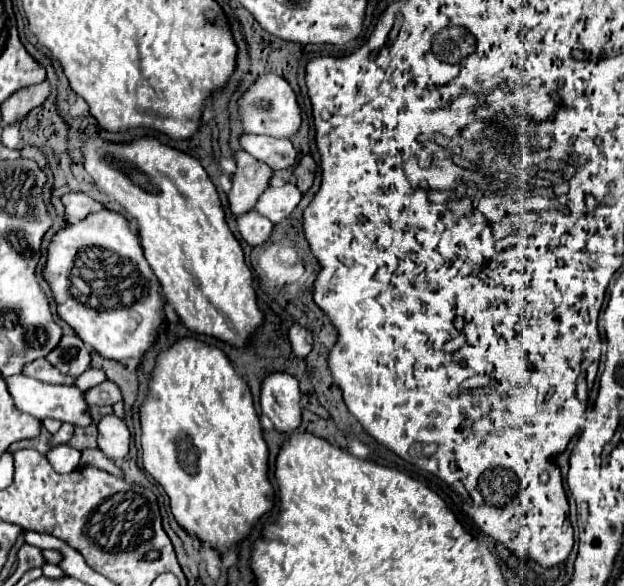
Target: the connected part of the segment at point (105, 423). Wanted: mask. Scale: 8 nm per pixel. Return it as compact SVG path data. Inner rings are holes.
M115 414L105 416L99 422L99 448L115 462L123 460L129 454L131 434L127 424Z

